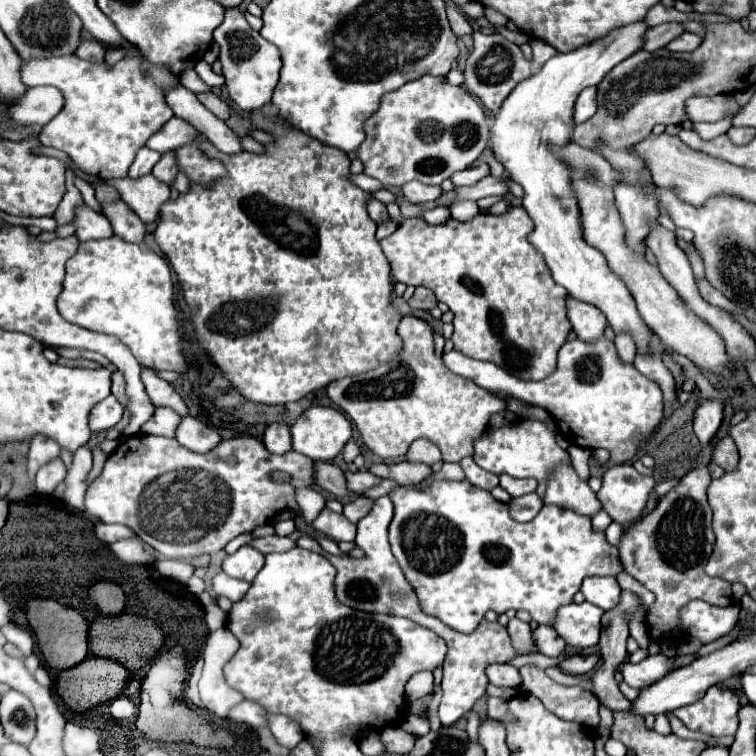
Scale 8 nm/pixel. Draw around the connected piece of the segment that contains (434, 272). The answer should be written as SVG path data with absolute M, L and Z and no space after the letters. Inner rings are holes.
M514 206L500 216L478 214L468 222L448 218L438 226L430 226L422 218L406 218L392 236L380 240L380 246L390 260L396 282L434 290L436 298L454 312L452 342L458 352L474 360L494 362L516 378L546 378L554 372L556 354L572 324L566 316L566 290L552 280L542 254L528 242L532 228L534 222L522 206Z

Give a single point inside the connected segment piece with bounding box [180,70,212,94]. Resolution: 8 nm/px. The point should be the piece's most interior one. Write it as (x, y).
(189, 78)

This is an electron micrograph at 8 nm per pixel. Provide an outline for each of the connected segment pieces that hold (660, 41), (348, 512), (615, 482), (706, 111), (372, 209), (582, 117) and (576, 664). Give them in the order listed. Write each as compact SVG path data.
M672 22L672 24L660 24L660 26L654 26L648 30L646 38L644 38L644 50L648 52L654 52L658 48L664 48L670 40L678 38L680 34L684 32L684 26L678 24L678 22Z
M354 498L352 502L346 502L344 504L344 516L350 520L350 522L358 522L360 518L364 518L366 514L368 514L368 510L370 510L370 502L372 500L366 500L366 498Z
M616 464L616 466L610 466L604 472L602 488L598 490L596 496L598 496L600 504L602 504L602 508L612 516L612 520L628 526L628 524L632 524L640 516L640 512L646 506L648 496L650 496L654 486L656 486L656 480L652 476L638 474L632 464Z
M692 96L684 106L692 122L716 122L728 114L738 114L738 104L728 96Z
M374 198L368 202L368 214L370 214L370 218L372 218L376 224L380 224L380 222L384 222L384 220L388 218L386 206L384 206L382 202L374 200Z
M586 88L580 92L574 106L574 122L586 122L592 114L596 114L596 88Z
M574 654L574 656L564 658L558 664L558 668L568 674L586 674L596 666L598 658L600 658L600 654Z

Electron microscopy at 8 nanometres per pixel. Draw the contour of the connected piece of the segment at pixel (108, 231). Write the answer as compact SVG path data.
M86 204L76 208L74 226L76 226L76 236L82 242L98 240L98 238L110 238L114 234L108 218L104 214L100 214L100 212L88 208Z

